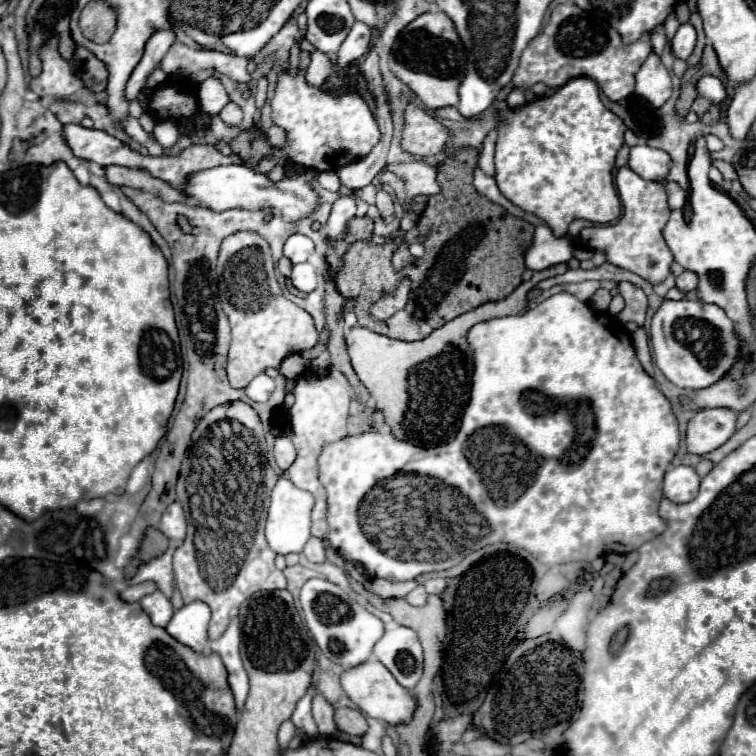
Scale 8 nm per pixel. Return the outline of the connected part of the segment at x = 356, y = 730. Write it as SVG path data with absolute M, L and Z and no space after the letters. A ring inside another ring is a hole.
M338 707L334 713L336 725L340 731L348 733L348 735L358 735L362 737L368 731L366 725L366 717L358 711L358 709L348 709L348 707Z

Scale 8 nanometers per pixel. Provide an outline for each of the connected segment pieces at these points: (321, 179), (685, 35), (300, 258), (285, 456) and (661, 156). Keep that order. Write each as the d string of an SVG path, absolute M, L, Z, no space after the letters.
M324 171L318 175L318 185L324 187L324 189L330 189L330 191L338 191L340 189L340 179L334 171Z
M684 23L680 25L680 29L676 31L674 39L672 39L672 51L676 57L680 59L688 59L690 53L694 51L694 45L696 45L696 31L690 23Z
M292 235L284 245L284 255L296 265L308 261L308 257L314 253L314 243L306 235Z
M284 435L282 437L276 437L276 443L274 443L274 459L276 459L278 467L284 469L284 471L294 463L296 449L294 449L294 445L292 445L292 441L288 437L284 437Z
M640 143L640 145L630 149L628 167L634 173L638 173L642 179L662 181L662 179L668 177L670 169L672 169L672 159L666 151Z

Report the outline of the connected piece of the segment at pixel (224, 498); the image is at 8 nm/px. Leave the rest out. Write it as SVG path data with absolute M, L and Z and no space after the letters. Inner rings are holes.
M230 401L226 405L214 407L206 413L198 427L192 433L192 443L186 451L182 461L178 485L176 485L176 499L182 503L186 521L188 521L188 535L184 543L174 551L174 573L176 583L182 593L184 603L200 599L210 605L212 621L208 635L210 639L220 637L228 627L232 613L256 591L264 589L286 589L286 577L274 565L276 553L268 547L264 539L264 523L266 523L266 509L268 509L268 495L270 489L276 485L278 475L268 465L266 459L266 439L264 429L260 423L258 413L244 401Z

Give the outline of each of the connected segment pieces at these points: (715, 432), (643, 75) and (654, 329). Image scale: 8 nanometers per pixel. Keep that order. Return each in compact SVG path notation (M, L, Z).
M702 409L686 431L686 447L690 453L704 455L724 445L736 433L736 413L732 409Z
M650 53L636 73L636 95L640 95L654 108L662 107L668 101L670 75L656 53Z
M664 299L652 317L650 343L654 363L664 377L692 391L720 381L736 365L736 357L740 357L740 337L736 337L732 319L718 305L700 299Z

